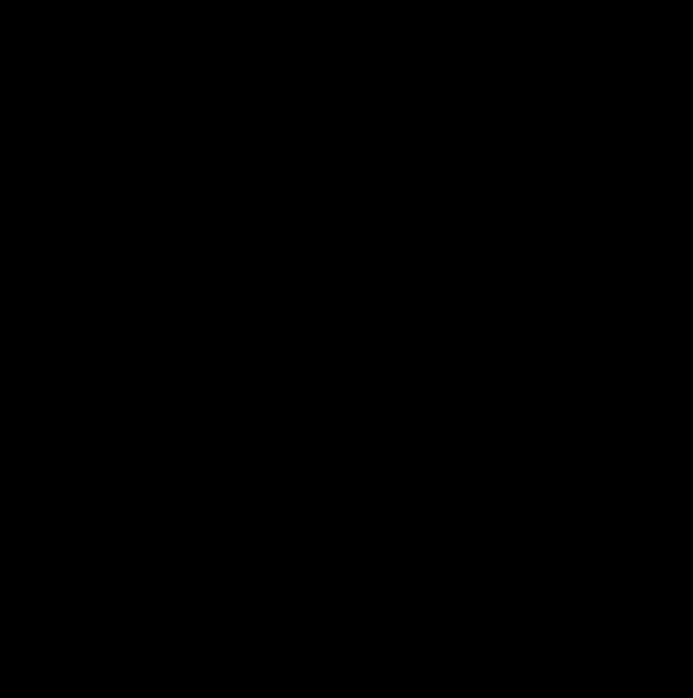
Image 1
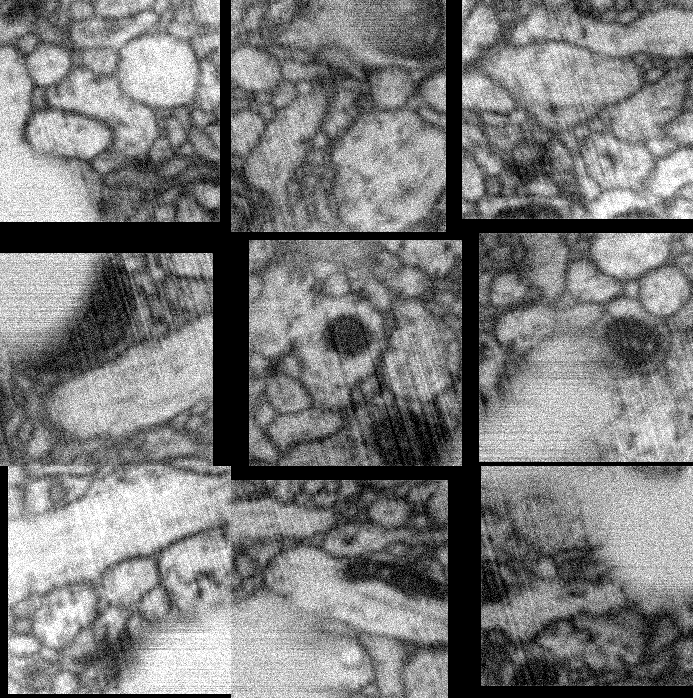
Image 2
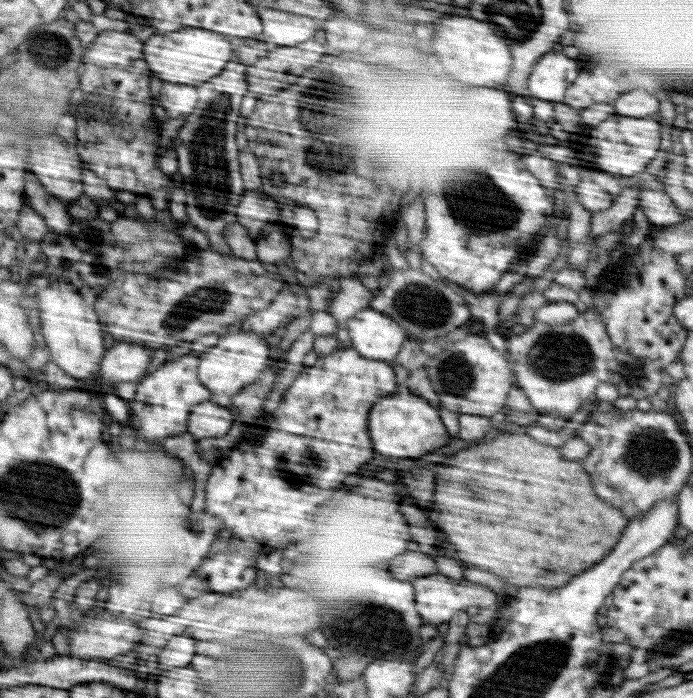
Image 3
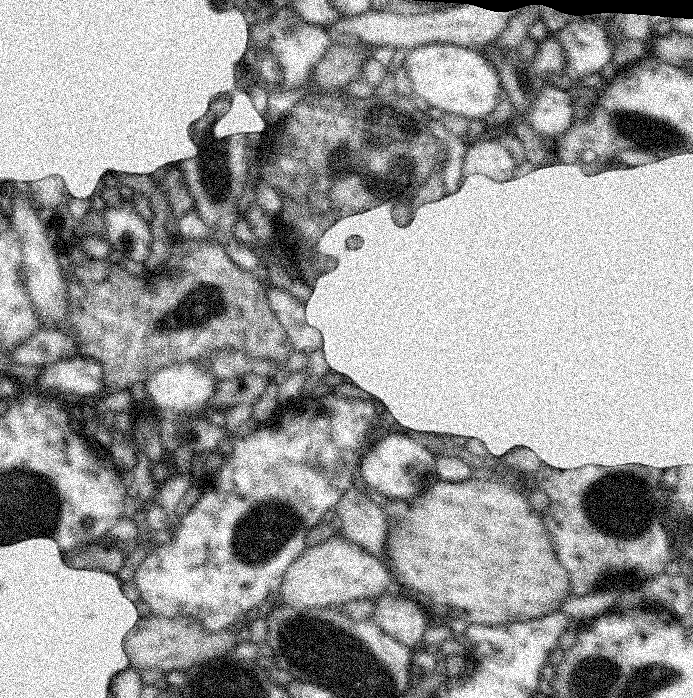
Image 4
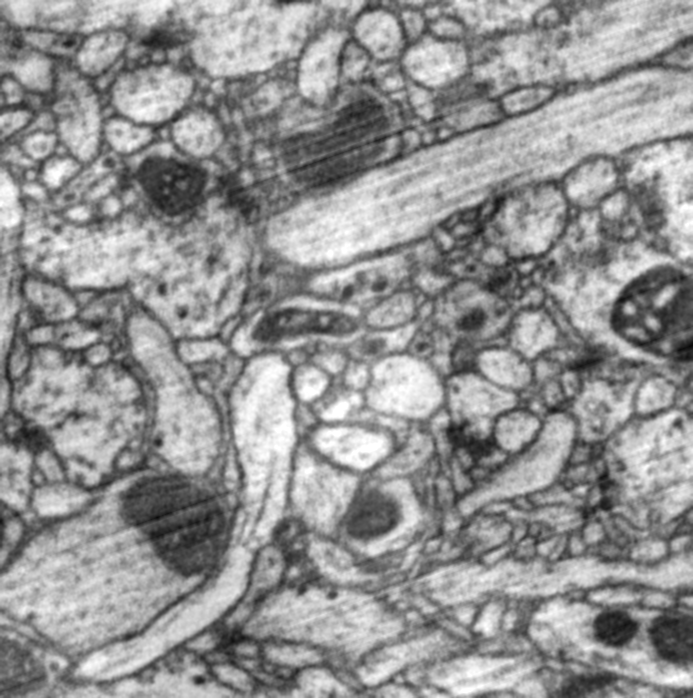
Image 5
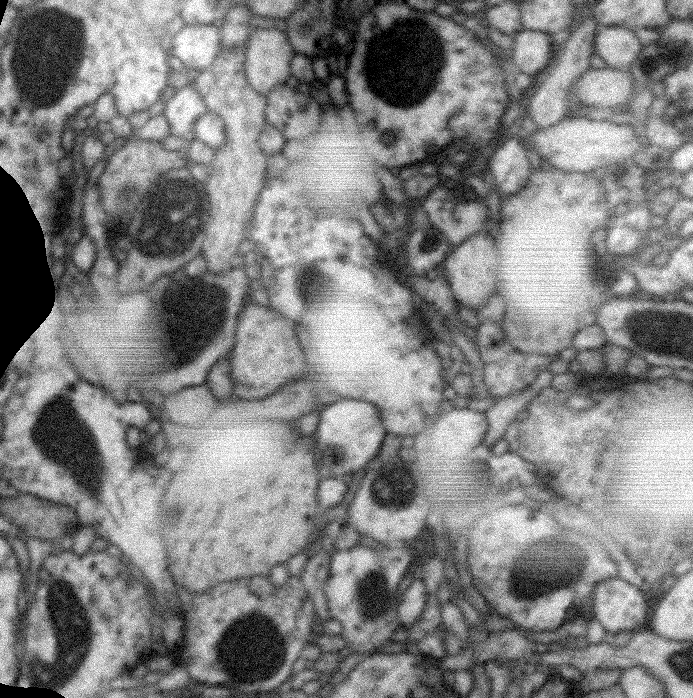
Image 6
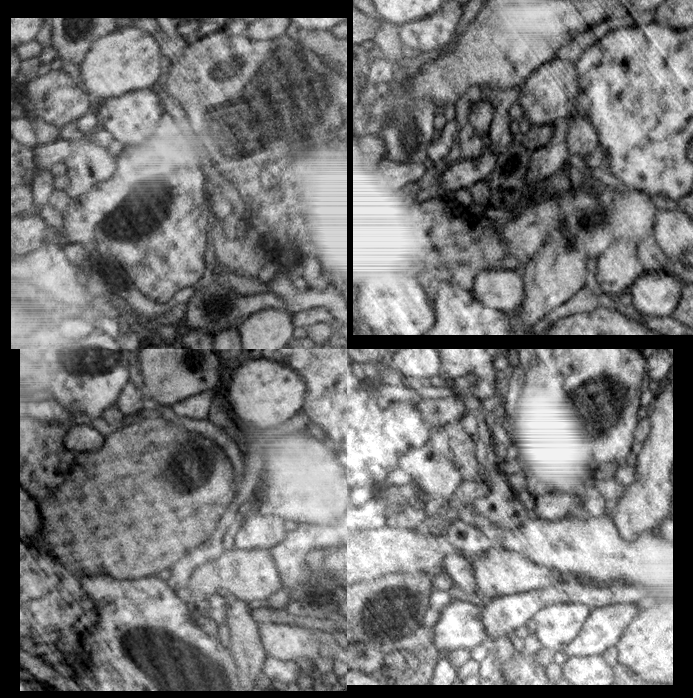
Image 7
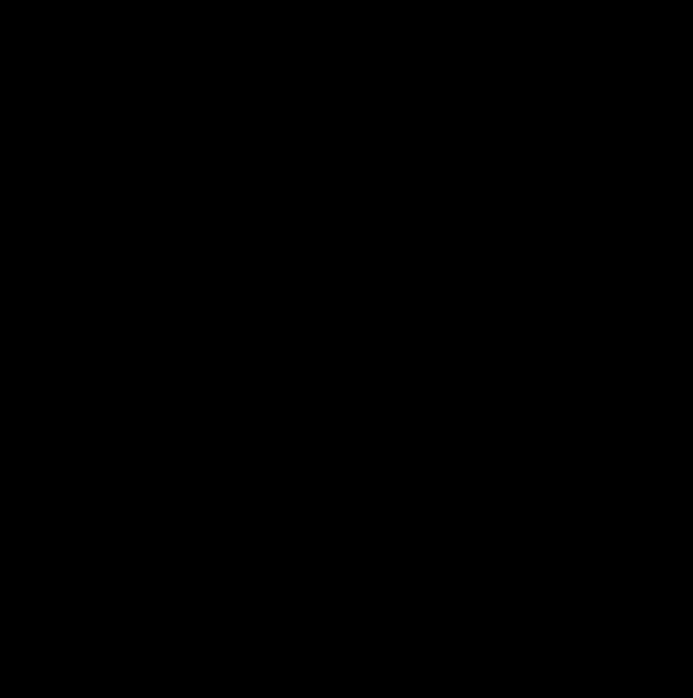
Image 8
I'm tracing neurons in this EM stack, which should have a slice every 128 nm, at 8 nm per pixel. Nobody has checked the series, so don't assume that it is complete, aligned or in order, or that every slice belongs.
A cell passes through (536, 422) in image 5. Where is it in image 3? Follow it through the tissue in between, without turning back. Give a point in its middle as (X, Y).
(207, 421)

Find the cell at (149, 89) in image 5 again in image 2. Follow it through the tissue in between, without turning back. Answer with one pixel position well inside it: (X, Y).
(625, 248)

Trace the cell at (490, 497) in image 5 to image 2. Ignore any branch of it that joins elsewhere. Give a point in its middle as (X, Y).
(269, 169)

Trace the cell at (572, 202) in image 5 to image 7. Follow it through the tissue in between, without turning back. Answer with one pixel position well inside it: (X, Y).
(550, 94)

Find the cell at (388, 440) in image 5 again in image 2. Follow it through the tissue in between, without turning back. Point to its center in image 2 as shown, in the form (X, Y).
(67, 135)

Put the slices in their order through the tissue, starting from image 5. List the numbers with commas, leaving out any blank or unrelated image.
5, 2, 7, 3, 6, 4

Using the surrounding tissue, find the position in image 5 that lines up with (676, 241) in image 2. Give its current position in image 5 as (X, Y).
(206, 86)

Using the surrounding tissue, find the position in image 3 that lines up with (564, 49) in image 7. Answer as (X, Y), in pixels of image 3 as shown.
(46, 128)

